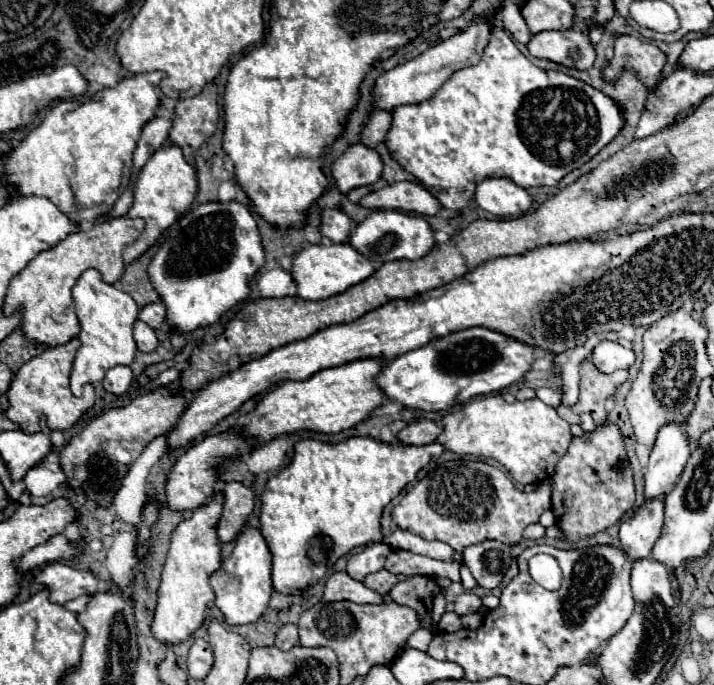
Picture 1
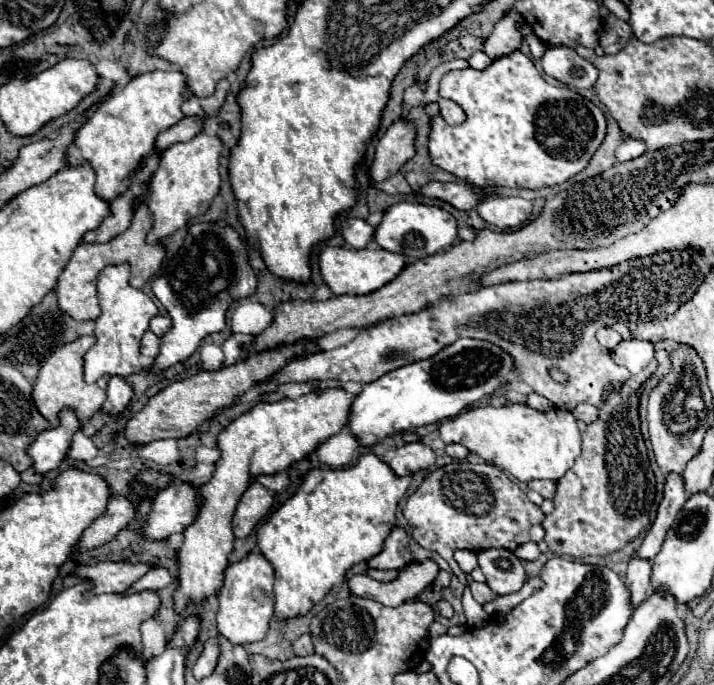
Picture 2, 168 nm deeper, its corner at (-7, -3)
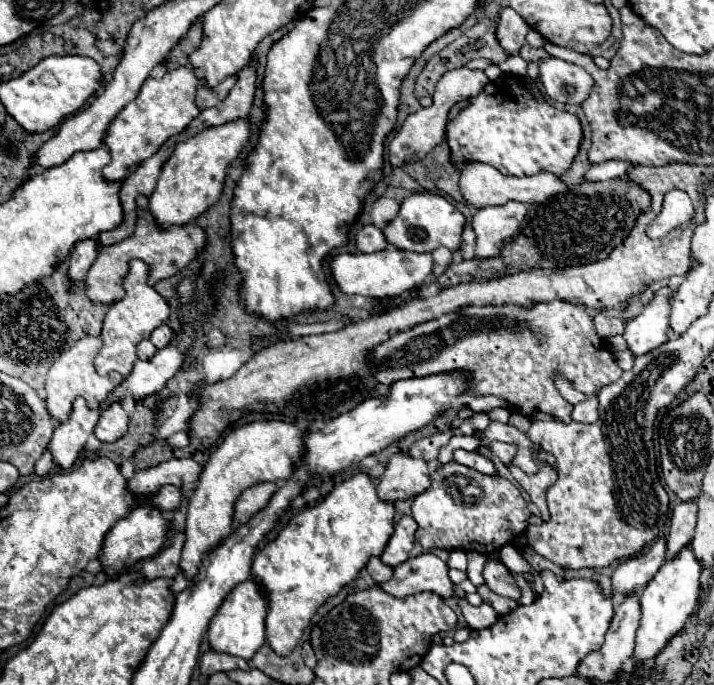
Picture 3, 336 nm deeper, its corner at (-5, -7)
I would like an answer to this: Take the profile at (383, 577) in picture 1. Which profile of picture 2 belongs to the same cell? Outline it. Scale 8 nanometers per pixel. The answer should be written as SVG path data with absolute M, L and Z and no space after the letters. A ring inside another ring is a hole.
M369 568L369 572L367 572L371 578L375 578L375 580L379 580L379 582L391 582L391 580L395 580L397 578L397 570L375 570L375 568Z

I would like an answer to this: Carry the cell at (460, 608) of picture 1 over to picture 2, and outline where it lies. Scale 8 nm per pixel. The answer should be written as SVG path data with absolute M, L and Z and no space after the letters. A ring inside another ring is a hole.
M471 582L471 584L469 584L469 588L471 588L473 598L475 598L479 604L485 604L485 602L491 602L491 600L495 600L495 598L497 598L497 594L495 594L487 584Z

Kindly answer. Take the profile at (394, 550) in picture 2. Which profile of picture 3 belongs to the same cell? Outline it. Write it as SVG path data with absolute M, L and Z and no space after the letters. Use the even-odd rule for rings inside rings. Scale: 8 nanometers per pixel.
M403 516L395 524L395 532L393 532L385 552L381 554L381 562L391 568L405 562L409 558L409 550L413 548L413 542L415 542L415 530L417 530L417 522L411 516Z

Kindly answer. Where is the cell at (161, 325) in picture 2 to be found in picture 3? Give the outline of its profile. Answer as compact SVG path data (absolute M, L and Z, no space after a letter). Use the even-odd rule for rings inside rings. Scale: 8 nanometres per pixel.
M161 324L157 326L153 332L151 332L151 342L157 346L157 348L163 348L165 344L169 344L169 340L173 338L173 330L167 326L167 324Z

